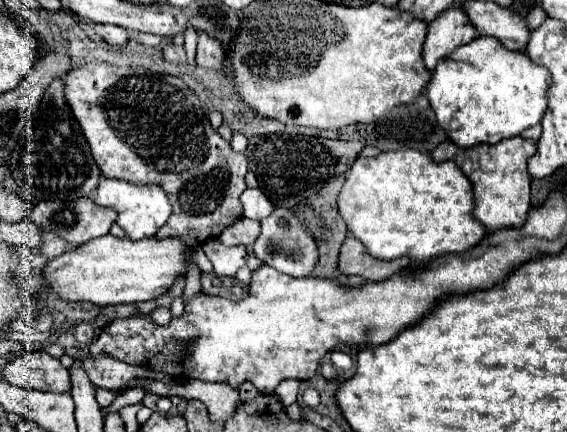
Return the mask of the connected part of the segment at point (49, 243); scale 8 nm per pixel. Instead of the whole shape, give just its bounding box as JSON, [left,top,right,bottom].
[40,232,74,260]

